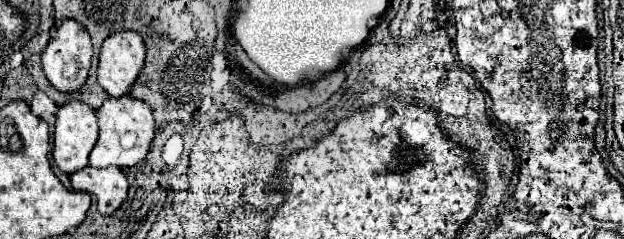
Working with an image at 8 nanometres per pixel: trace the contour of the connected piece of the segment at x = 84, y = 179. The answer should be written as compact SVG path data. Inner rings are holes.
M85 167L73 173L69 179L75 191L85 191L97 197L99 203L97 209L103 215L115 213L127 199L129 183L119 167L107 167L107 169Z

